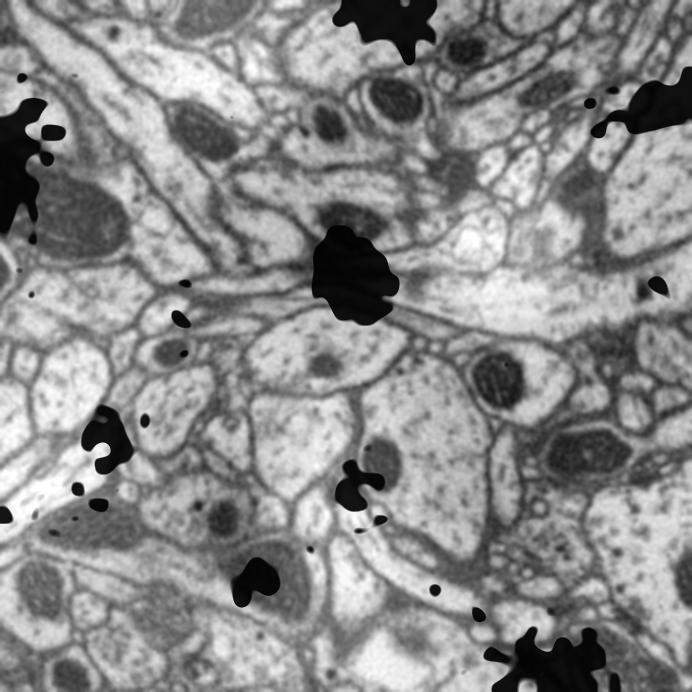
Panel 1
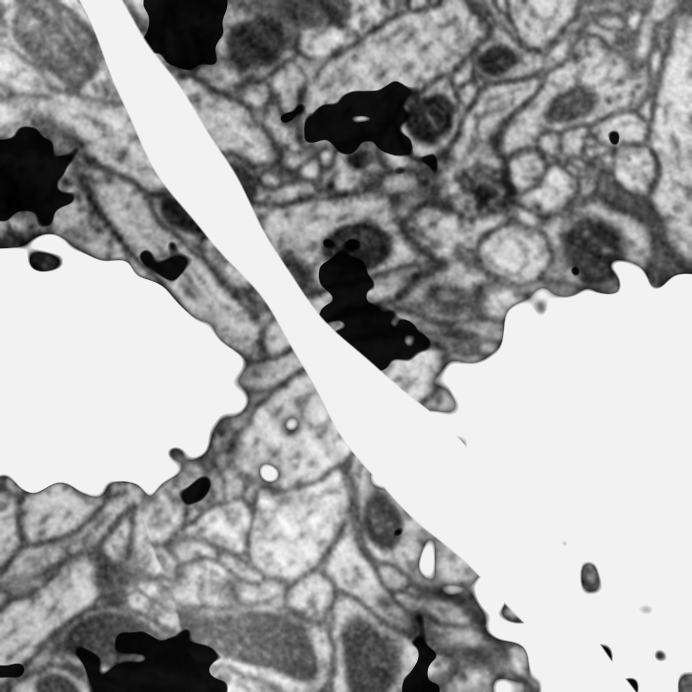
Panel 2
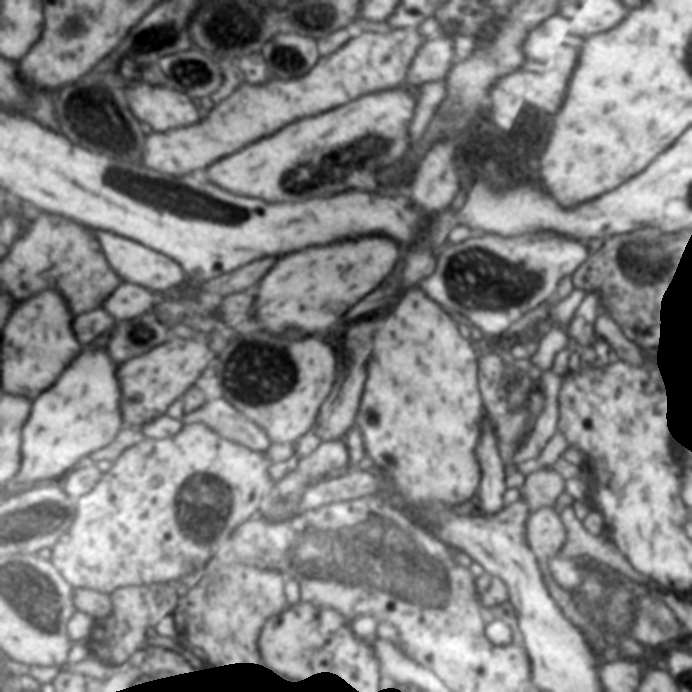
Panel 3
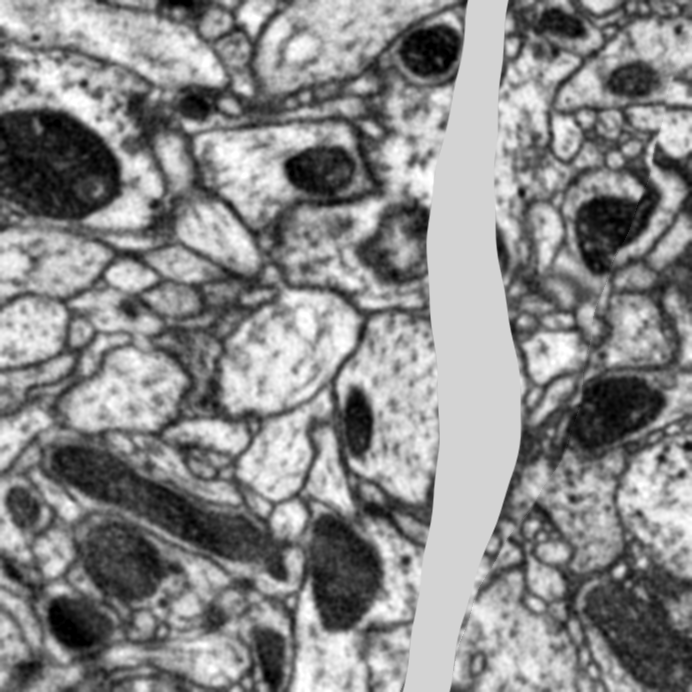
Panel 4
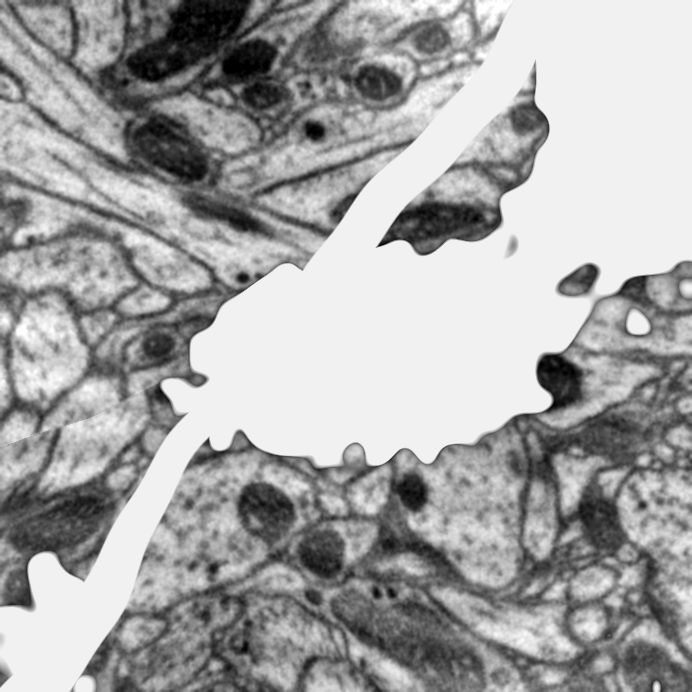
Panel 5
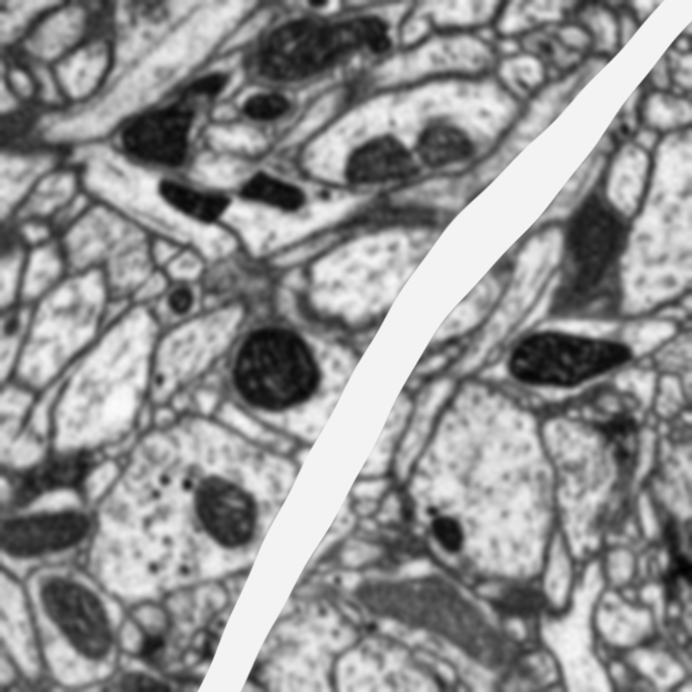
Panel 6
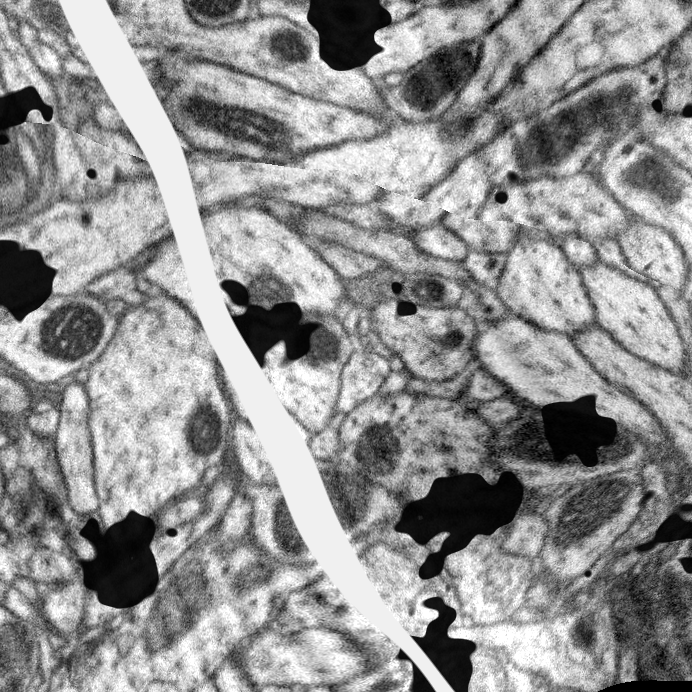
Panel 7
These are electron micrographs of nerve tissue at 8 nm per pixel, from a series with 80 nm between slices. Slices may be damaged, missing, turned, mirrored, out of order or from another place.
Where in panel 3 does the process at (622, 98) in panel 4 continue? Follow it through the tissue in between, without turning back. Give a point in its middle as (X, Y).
(373, 63)

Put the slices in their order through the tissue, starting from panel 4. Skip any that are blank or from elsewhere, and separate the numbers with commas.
4, 2, 1, 7, 5, 3, 6

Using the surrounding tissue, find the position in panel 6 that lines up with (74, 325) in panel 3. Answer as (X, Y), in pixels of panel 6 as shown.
(97, 320)

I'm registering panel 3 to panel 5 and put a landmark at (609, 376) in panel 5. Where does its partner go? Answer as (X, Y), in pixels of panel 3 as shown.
(529, 268)

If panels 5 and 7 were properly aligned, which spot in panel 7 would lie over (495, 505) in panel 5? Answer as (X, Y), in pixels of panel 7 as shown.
(115, 457)

